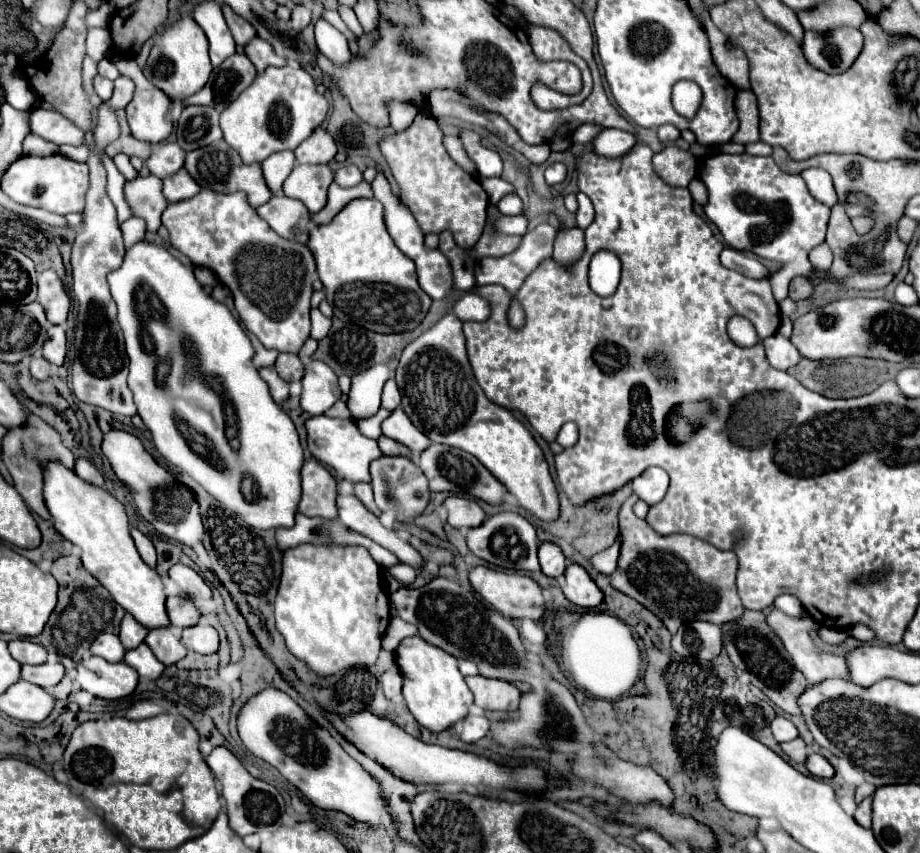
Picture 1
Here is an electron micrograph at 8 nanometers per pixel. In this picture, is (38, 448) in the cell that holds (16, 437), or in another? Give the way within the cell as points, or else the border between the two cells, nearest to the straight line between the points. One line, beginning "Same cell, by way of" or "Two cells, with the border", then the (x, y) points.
Same cell, by way of (18, 435)

